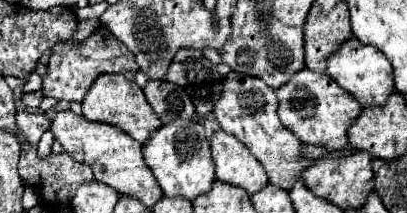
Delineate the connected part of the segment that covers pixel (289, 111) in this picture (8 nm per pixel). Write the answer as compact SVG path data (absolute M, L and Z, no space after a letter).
M311 69L299 71L287 87L281 87L277 93L279 99L279 119L281 123L293 131L303 143L319 145L327 151L341 151L349 147L347 129L361 115L361 105L347 95L327 73L315 73Z

